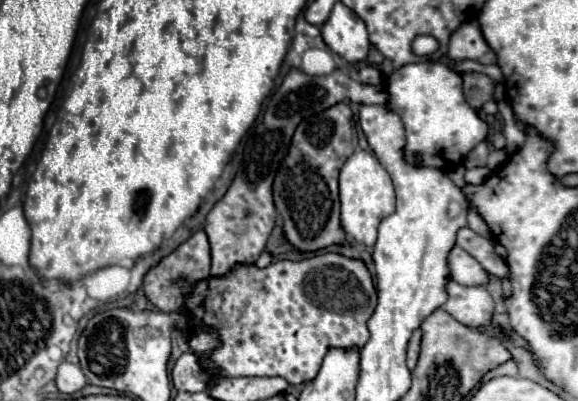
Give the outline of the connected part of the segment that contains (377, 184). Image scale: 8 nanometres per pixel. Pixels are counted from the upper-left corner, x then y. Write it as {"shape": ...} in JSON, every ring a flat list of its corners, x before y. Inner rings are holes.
{"shape":[[357,149,341,167,339,173,339,201,341,201,341,227,357,243,375,245,379,223,395,211,393,183,379,163,379,159,363,149]]}

